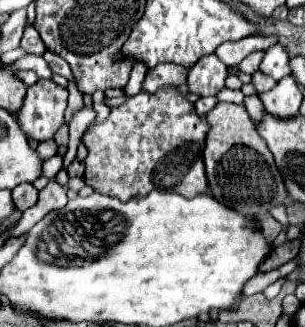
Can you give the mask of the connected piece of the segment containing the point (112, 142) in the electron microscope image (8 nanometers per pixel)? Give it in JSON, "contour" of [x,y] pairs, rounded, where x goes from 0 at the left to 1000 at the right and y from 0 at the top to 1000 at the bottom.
{"contour":[[[538,266],[505,291],[459,278],[452,291],[420,297],[413,315],[367,327],[361,358],[334,382],[315,382],[302,401],[275,413],[275,443],[289,456],[289,480],[275,492],[282,566],[295,566],[315,590],[341,590],[413,615],[433,602],[472,602],[505,578],[570,584],[603,602],[682,590],[689,572],[662,486],[675,407],[682,407],[682,376],[643,352],[636,321],[577,266]]]}

